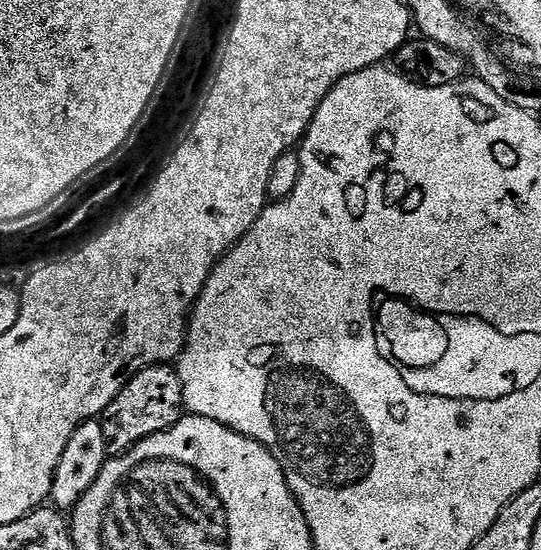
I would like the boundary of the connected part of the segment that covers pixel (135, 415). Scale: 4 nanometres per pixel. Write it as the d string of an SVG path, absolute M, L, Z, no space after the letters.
M171 364L151 365L129 379L98 420L109 454L119 455L133 449L142 439L174 427L174 423L178 423L185 413L182 383L175 368Z

